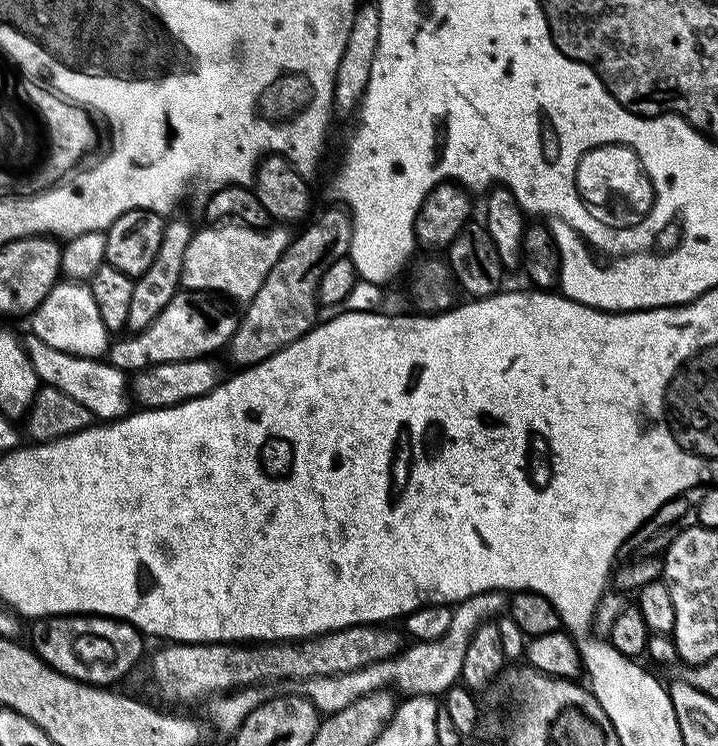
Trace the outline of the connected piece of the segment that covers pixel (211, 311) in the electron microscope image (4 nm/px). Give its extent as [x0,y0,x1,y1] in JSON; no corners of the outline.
[110,290,237,374]

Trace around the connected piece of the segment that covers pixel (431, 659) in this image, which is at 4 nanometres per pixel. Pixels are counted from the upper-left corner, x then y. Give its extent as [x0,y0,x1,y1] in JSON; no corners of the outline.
[302,591,509,714]

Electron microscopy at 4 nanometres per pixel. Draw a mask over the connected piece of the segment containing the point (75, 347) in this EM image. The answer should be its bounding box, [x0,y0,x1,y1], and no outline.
[30,282,110,358]

